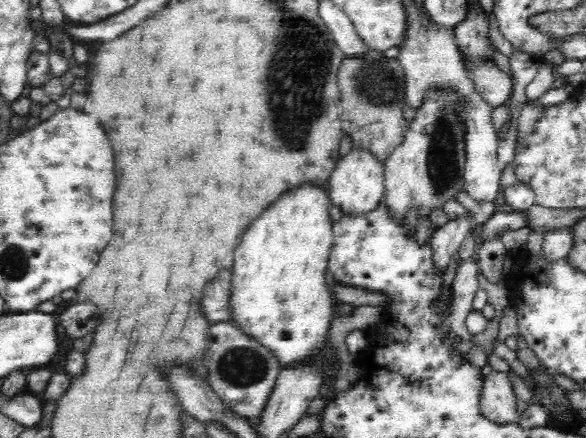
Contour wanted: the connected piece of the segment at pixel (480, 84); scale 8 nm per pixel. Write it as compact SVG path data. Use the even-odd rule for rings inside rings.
M477 63L466 66L467 74L477 92L493 107L501 106L511 96L511 78L495 63Z

